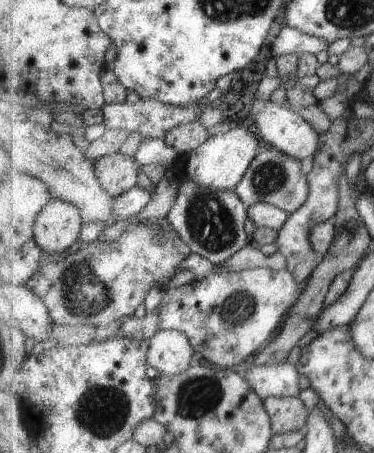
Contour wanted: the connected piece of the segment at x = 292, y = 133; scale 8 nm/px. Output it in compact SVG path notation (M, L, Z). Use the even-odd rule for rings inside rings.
M273 100L268 101L264 107L260 107L257 103L254 113L255 127L259 130L265 143L311 165L312 160L320 149L321 140L314 127L301 114L293 109L289 109L287 105L277 104Z

